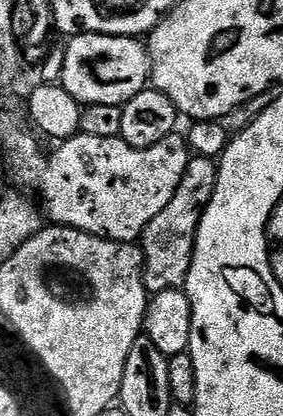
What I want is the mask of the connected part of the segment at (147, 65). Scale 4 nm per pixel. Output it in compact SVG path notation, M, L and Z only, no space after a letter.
M72 35L65 43L65 69L61 86L81 105L122 107L151 83L151 57L138 38L129 35Z

